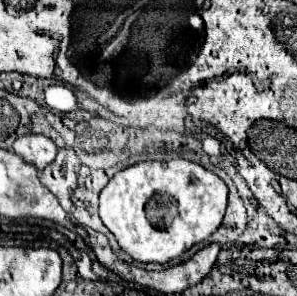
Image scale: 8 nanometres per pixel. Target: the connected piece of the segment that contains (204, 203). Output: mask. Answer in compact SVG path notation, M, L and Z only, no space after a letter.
M188 159L144 161L116 173L100 191L100 219L116 235L120 249L128 253L134 261L168 263L192 249L196 243L206 241L222 225L226 201L228 189L224 181L198 163L192 163Z

